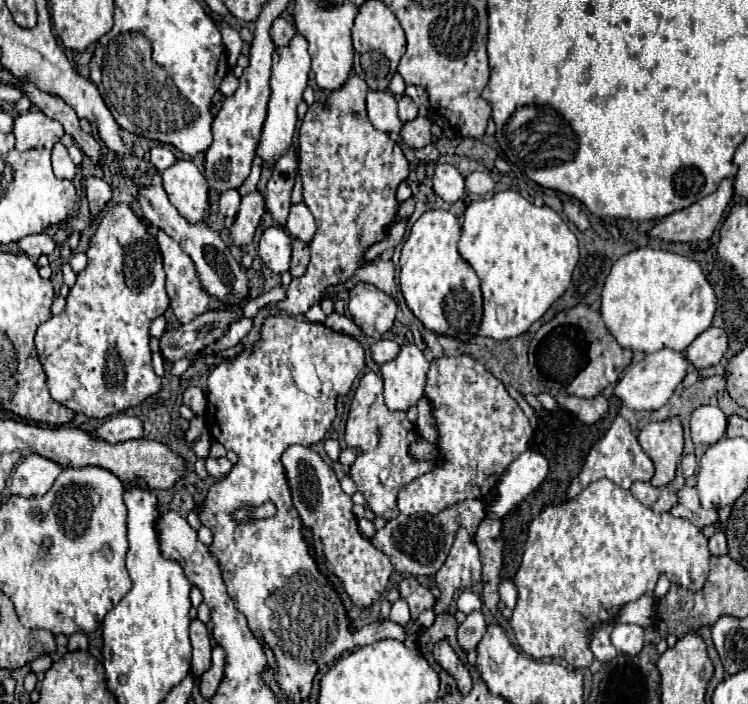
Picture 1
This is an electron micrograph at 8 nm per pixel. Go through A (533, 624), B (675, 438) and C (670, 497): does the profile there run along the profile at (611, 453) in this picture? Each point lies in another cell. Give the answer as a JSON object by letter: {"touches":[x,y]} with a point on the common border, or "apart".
{"A":{"touches":[609,480]},"B":{"touches":[647,456]},"C":{"touches":[638,480]}}

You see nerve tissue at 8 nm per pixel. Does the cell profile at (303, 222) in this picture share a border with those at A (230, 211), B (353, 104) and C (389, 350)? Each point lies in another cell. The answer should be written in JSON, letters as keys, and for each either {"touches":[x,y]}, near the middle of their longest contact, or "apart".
{"A":"apart","B":{"touches":[314,220]},"C":"apart"}

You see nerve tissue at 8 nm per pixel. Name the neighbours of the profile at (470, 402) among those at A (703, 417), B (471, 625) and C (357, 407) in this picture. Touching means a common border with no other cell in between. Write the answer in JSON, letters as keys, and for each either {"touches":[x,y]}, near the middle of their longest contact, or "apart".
{"A":"apart","B":"apart","C":{"touches":[407,484]}}

